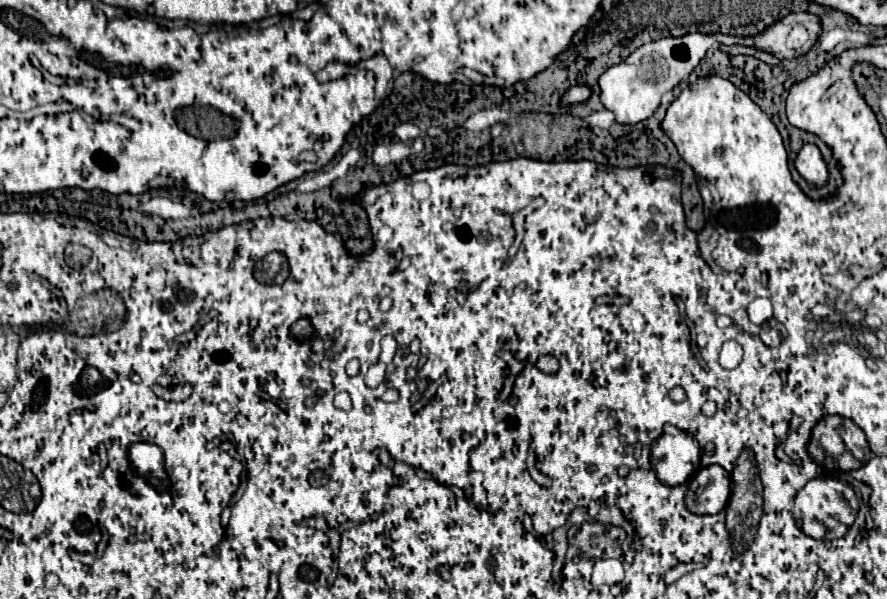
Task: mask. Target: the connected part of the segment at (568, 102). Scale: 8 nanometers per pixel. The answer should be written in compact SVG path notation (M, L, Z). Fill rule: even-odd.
M575 84L561 96L561 106L575 106L585 104L591 98L591 88L587 84Z

